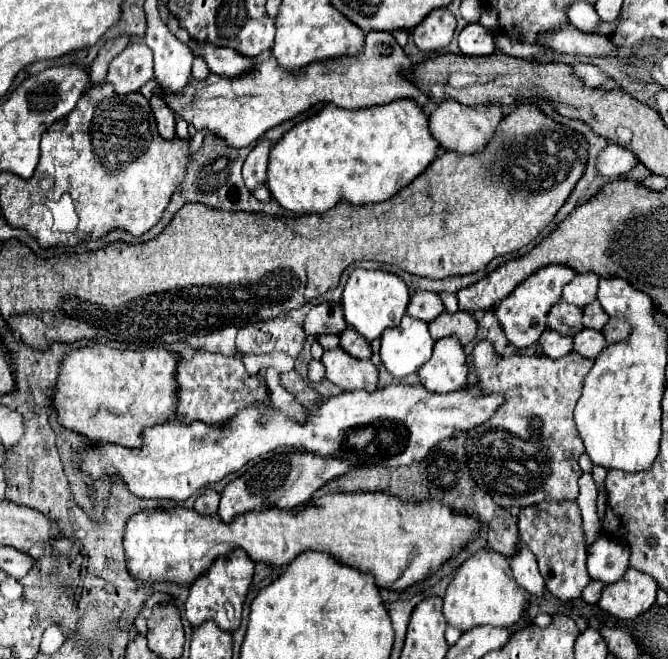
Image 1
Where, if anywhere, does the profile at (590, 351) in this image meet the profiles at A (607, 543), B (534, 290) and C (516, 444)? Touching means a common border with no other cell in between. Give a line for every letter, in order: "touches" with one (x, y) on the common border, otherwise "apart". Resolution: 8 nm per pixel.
A: apart
B: apart
C: touches (582, 354)

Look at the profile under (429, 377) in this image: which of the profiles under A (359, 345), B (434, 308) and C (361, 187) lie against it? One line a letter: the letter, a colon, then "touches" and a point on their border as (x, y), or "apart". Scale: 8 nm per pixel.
A: apart
B: apart
C: apart

